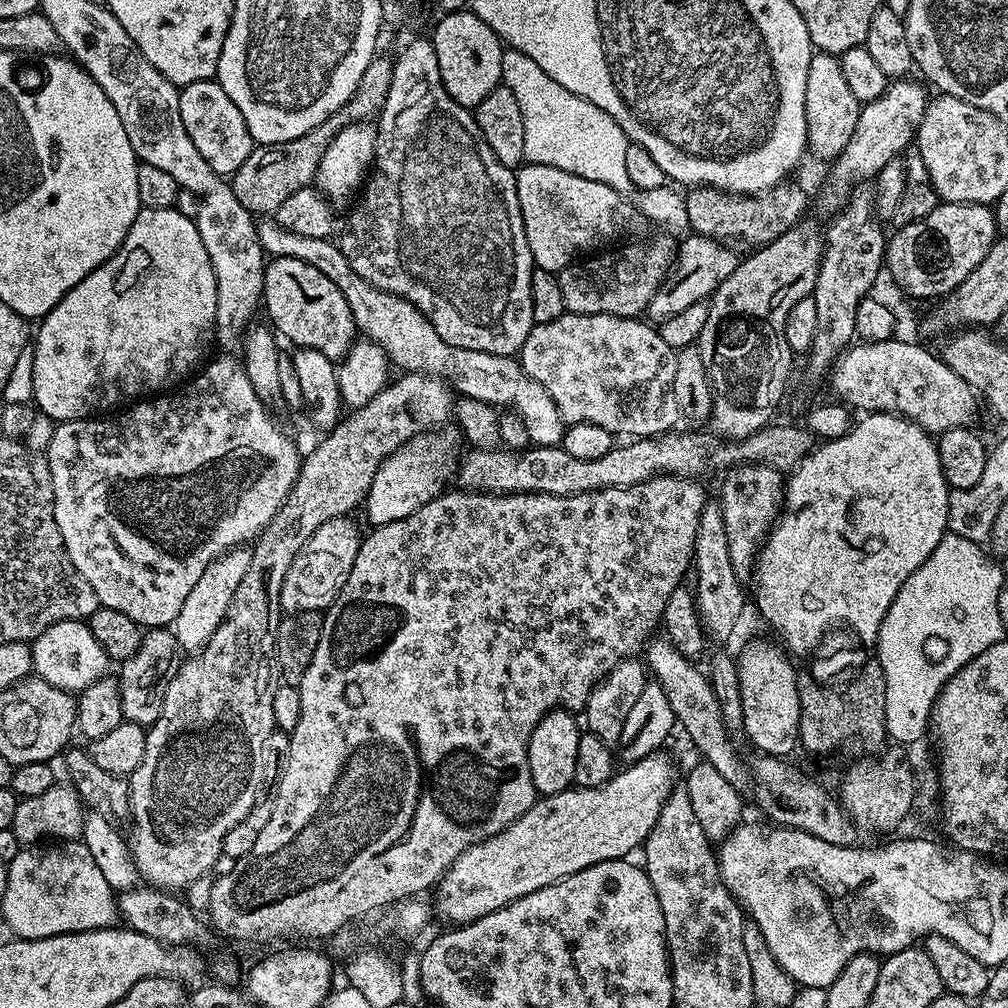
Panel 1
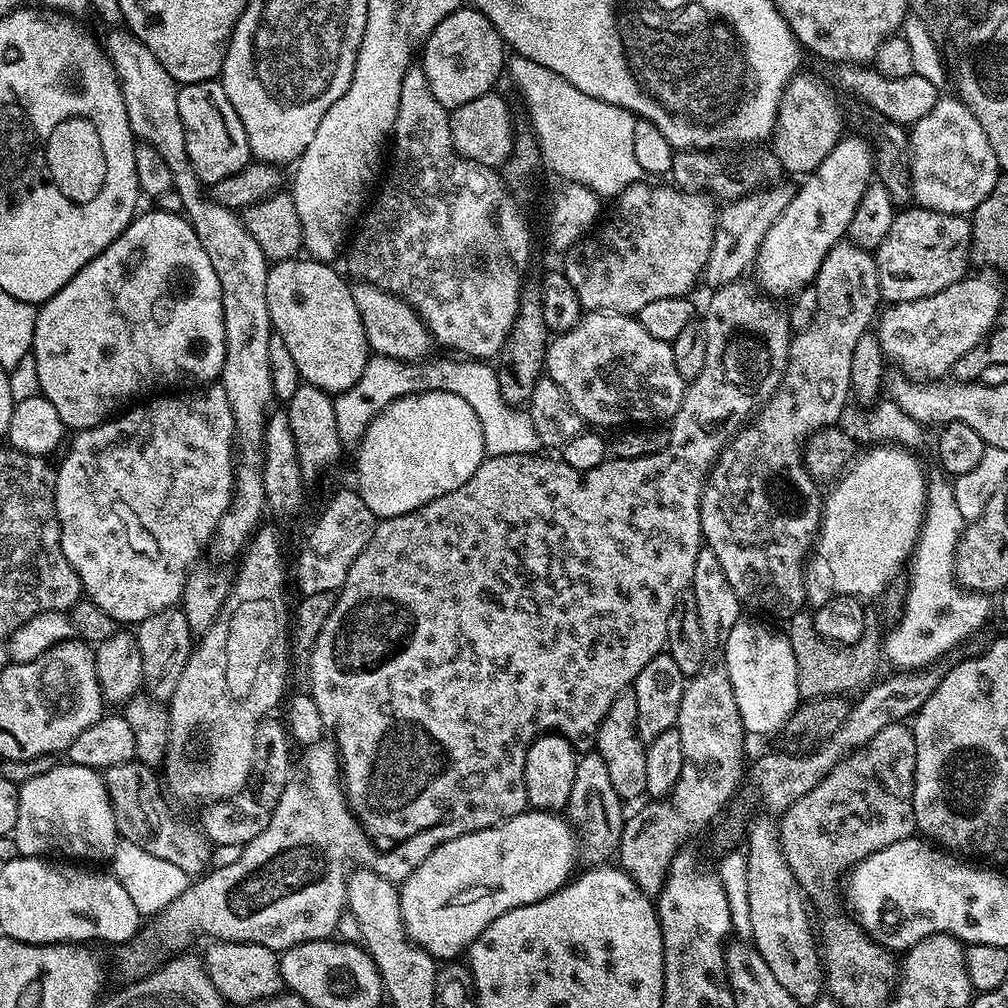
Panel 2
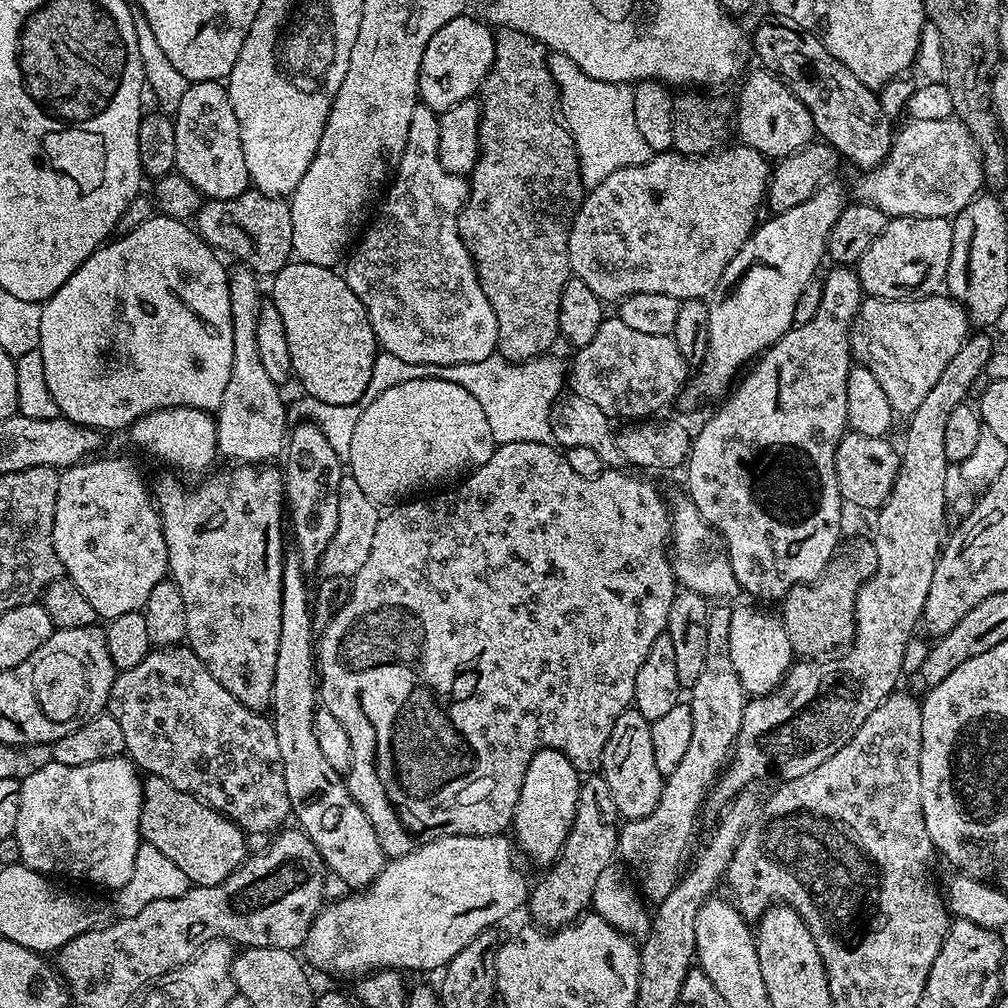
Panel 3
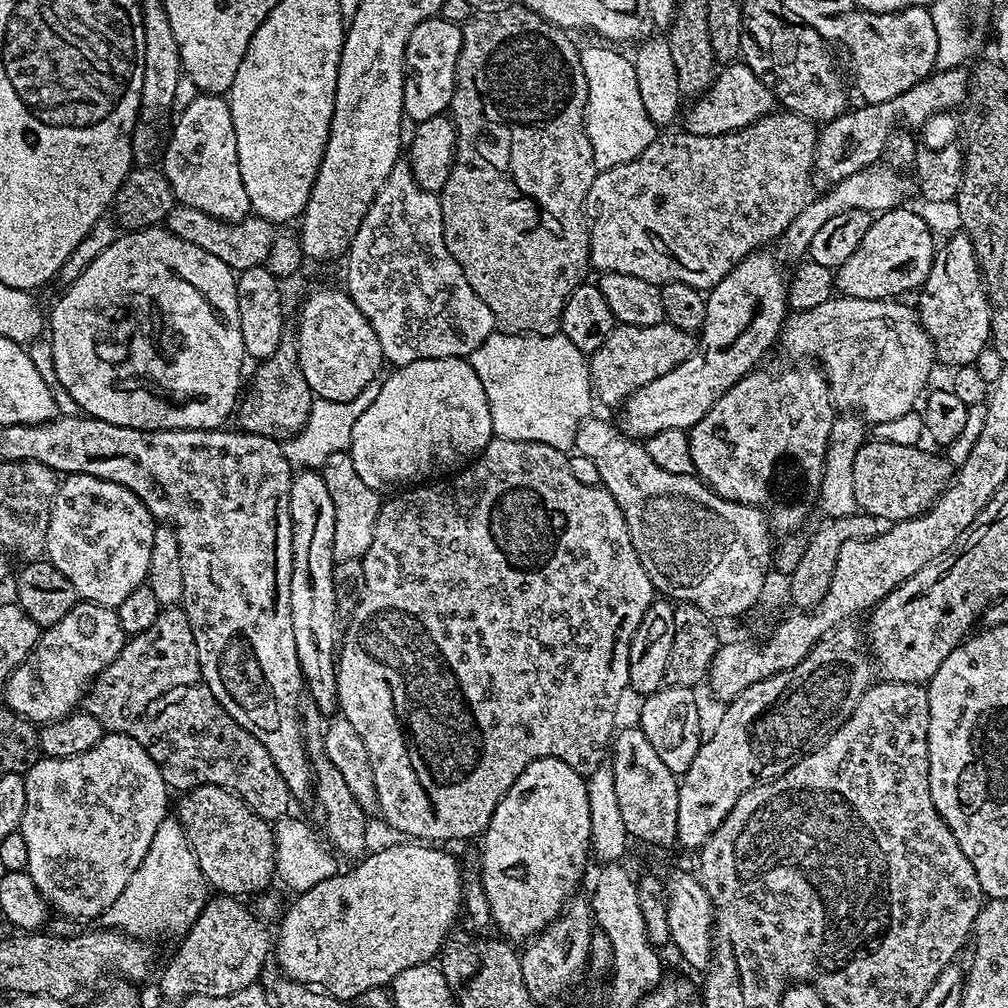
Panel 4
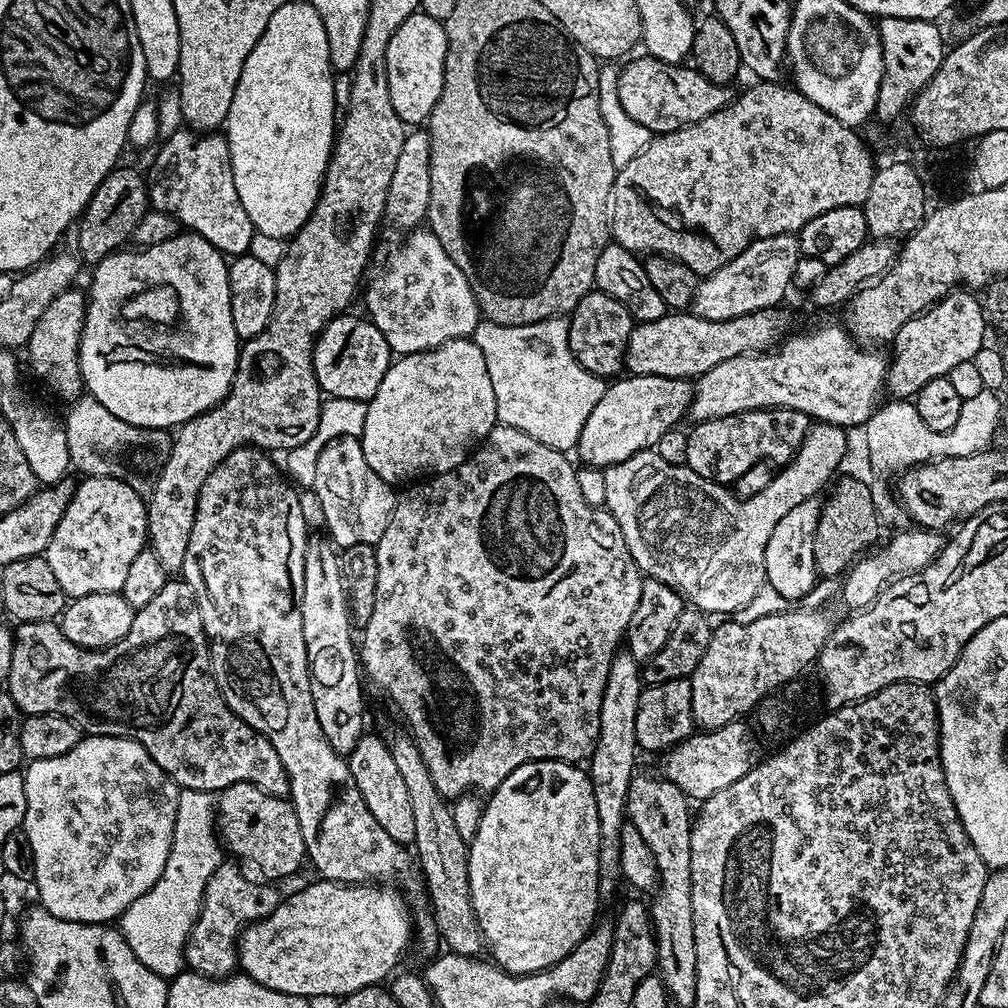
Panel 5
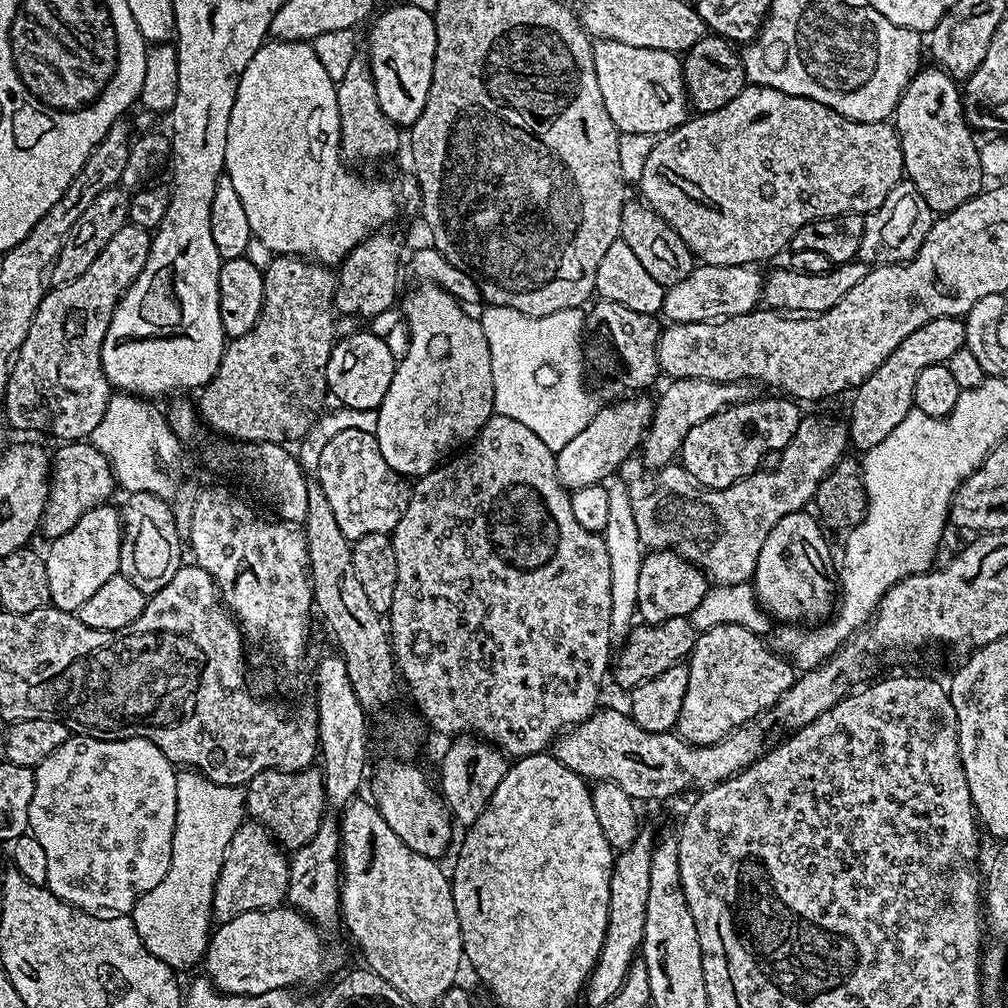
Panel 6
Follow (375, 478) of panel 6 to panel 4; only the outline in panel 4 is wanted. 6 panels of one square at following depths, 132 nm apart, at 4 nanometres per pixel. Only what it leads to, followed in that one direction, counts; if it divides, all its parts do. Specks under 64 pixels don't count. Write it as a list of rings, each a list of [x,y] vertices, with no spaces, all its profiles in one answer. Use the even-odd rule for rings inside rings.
[[[348,452],[331,456],[324,463],[322,475],[326,490],[330,490],[330,498],[334,502],[334,558],[336,562],[359,560],[366,550],[370,550],[370,542],[374,542],[374,526],[378,522],[382,503],[381,493],[362,482]]]

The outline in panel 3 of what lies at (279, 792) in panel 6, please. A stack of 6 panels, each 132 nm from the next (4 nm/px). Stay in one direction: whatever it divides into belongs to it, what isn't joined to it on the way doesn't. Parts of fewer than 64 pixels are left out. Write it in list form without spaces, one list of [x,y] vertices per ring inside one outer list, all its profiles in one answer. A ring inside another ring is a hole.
[[[148,776],[143,781],[144,797],[142,798],[142,814],[140,815],[140,835],[143,843],[154,846],[186,874],[189,885],[197,888],[218,886],[230,873],[236,871],[249,855],[248,842],[244,829],[239,828],[234,821],[228,819],[223,812],[216,811],[197,796],[175,788],[160,776]]]

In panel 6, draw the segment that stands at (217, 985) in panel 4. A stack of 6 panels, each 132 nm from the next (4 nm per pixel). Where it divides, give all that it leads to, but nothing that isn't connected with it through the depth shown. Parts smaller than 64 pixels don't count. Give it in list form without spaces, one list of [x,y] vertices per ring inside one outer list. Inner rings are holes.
[[[242,822],[226,846],[226,858],[218,874],[212,899],[212,919],[217,925],[230,922],[232,916],[246,914],[250,910],[278,908],[288,895],[289,857],[277,844],[267,828],[255,822]]]

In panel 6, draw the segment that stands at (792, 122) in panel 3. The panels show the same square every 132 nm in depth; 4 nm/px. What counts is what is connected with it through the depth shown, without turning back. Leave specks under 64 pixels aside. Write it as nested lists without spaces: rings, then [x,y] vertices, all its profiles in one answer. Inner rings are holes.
[[[596,40],[592,46],[594,70],[598,74],[598,90],[602,90],[602,102],[606,102],[606,114],[614,122],[616,131],[630,136],[654,136],[671,132],[690,116],[690,101],[684,91],[684,69],[677,53],[666,50],[646,50],[638,46],[626,46],[626,42]]]

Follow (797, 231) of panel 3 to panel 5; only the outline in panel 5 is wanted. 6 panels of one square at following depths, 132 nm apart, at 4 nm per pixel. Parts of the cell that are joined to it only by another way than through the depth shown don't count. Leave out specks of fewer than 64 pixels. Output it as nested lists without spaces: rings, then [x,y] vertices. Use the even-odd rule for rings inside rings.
[[[631,374],[613,379],[605,387],[590,418],[586,418],[586,426],[582,426],[582,434],[575,446],[575,451],[580,452],[579,463],[603,470],[634,454],[655,449],[662,436],[675,429],[680,419],[685,419],[693,391],[688,380]]]

